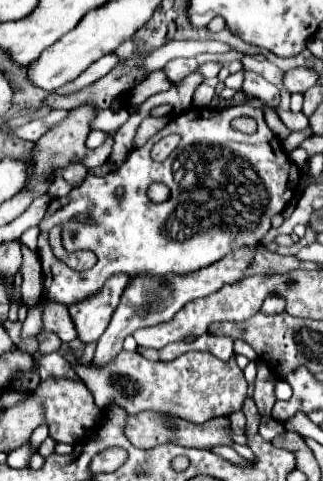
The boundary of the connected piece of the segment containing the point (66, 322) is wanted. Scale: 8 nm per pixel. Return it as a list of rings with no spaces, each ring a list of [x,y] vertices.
[[[45,301],[43,303],[43,331],[54,332],[63,343],[69,343],[77,337],[77,329],[71,321],[71,315],[63,303]]]

